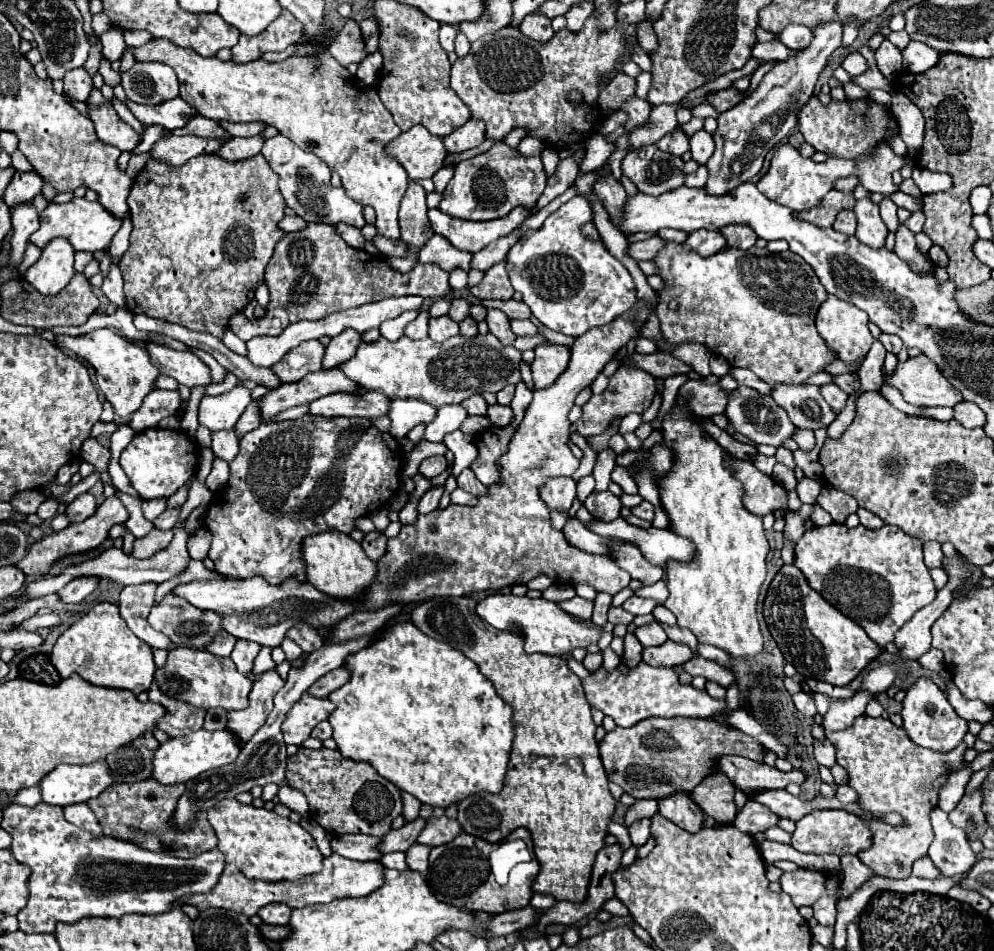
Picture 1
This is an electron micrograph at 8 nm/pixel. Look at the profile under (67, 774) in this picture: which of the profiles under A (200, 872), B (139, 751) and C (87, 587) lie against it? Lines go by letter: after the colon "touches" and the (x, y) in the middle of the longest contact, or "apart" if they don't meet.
A: touches (52, 804)
B: touches (108, 771)
C: apart

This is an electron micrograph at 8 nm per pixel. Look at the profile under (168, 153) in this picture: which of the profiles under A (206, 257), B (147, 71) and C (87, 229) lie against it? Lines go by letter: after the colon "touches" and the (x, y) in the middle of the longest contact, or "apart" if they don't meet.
A: touches (183, 162)
B: apart
C: apart

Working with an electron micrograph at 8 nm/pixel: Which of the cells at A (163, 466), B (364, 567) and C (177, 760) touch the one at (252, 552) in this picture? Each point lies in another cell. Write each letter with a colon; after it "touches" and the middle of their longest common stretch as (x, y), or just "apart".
A: apart
B: touches (311, 534)
C: apart

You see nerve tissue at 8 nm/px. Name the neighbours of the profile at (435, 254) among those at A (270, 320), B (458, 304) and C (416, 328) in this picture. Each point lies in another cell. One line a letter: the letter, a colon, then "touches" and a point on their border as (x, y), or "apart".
A: touches (436, 264)
B: apart
C: apart

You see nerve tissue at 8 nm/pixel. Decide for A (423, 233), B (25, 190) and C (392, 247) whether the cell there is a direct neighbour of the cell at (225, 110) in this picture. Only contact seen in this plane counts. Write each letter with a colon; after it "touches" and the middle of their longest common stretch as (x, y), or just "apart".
A: touches (399, 208)
B: apart
C: touches (388, 237)

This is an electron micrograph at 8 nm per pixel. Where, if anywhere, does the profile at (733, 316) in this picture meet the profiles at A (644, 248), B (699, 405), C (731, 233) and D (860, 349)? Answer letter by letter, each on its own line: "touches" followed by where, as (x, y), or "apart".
A: touches (660, 251)
B: apart
C: touches (739, 248)
D: touches (818, 331)

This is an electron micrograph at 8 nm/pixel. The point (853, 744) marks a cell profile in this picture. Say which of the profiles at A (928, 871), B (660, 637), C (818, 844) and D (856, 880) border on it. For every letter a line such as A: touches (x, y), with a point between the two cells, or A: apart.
A: touches (914, 861)
B: apart
C: touches (870, 837)
D: touches (866, 865)

